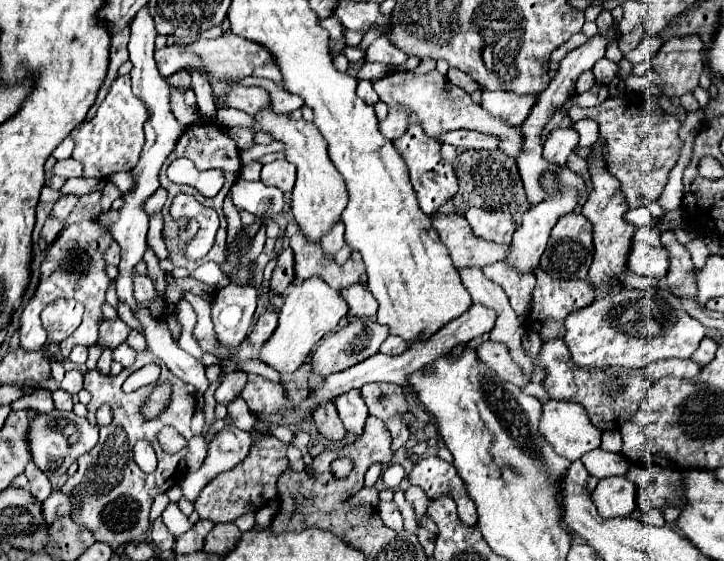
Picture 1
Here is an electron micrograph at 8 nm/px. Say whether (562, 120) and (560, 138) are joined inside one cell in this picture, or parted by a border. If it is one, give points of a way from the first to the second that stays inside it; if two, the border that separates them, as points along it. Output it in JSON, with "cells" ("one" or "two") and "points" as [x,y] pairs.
{"cells":"two","points":[[544,139],[548,136],[548,133],[550,133],[552,129],[557,129],[558,127],[572,127]]}

